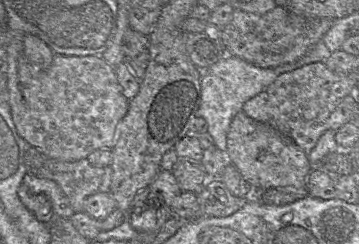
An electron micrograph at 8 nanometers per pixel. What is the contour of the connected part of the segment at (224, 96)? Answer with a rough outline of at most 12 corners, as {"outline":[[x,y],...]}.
{"outline":[[320,40],[297,61],[262,68],[226,54],[202,70],[197,117],[226,152],[231,121],[281,74],[331,53]]}

